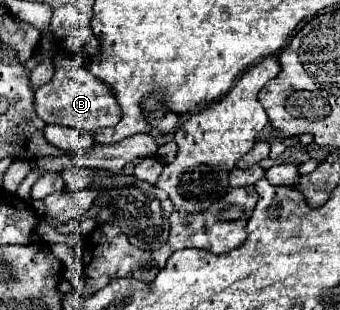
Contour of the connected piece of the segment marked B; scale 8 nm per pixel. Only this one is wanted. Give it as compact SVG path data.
M69 53L54 56L54 76L50 82L42 84L34 92L34 112L46 124L64 124L82 128L90 134L96 134L102 128L116 126L120 120L120 108L114 98L112 88L102 80L92 76L84 65L83 58Z

